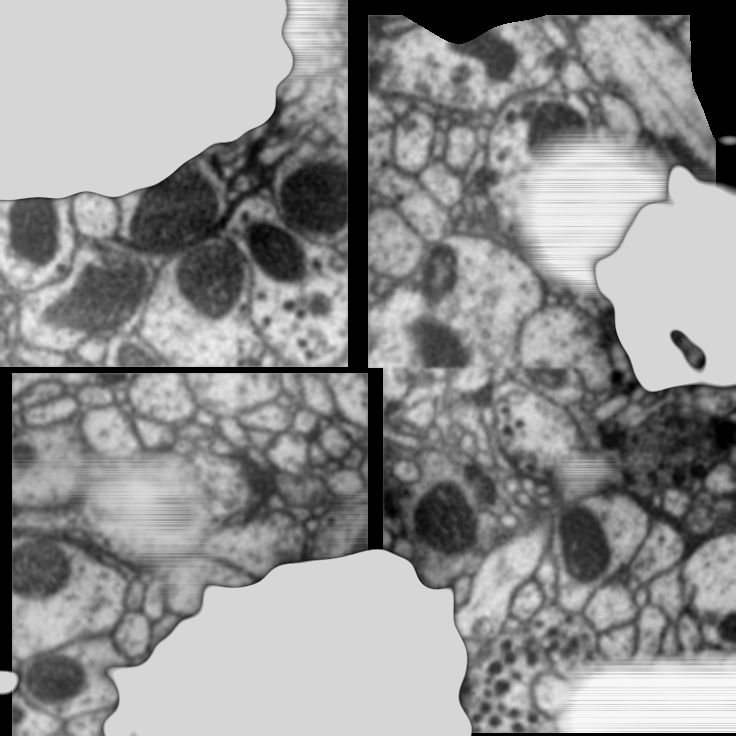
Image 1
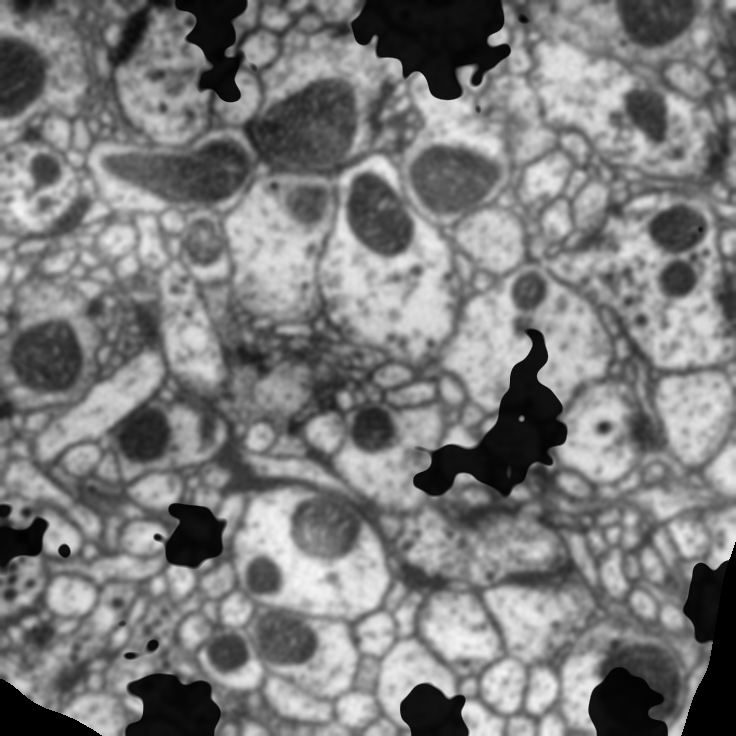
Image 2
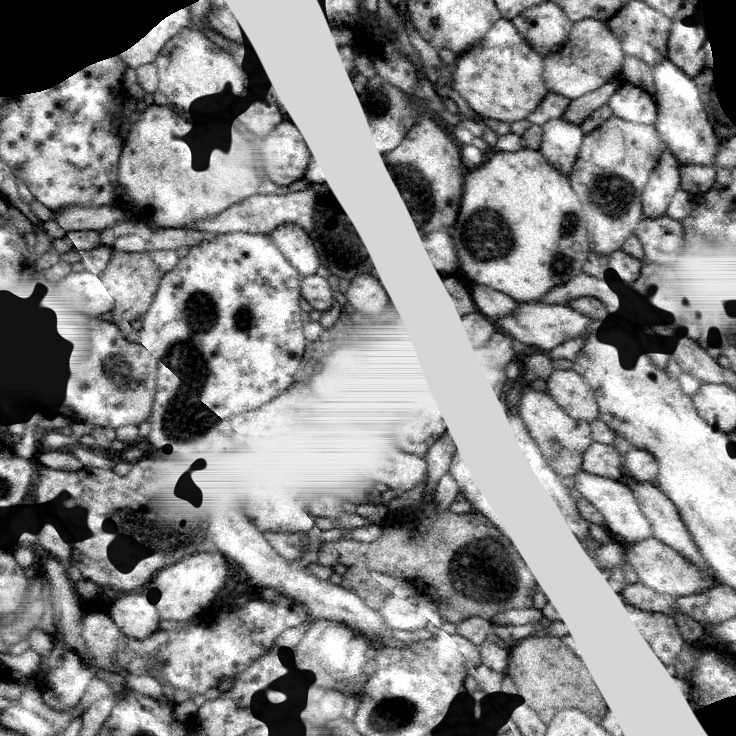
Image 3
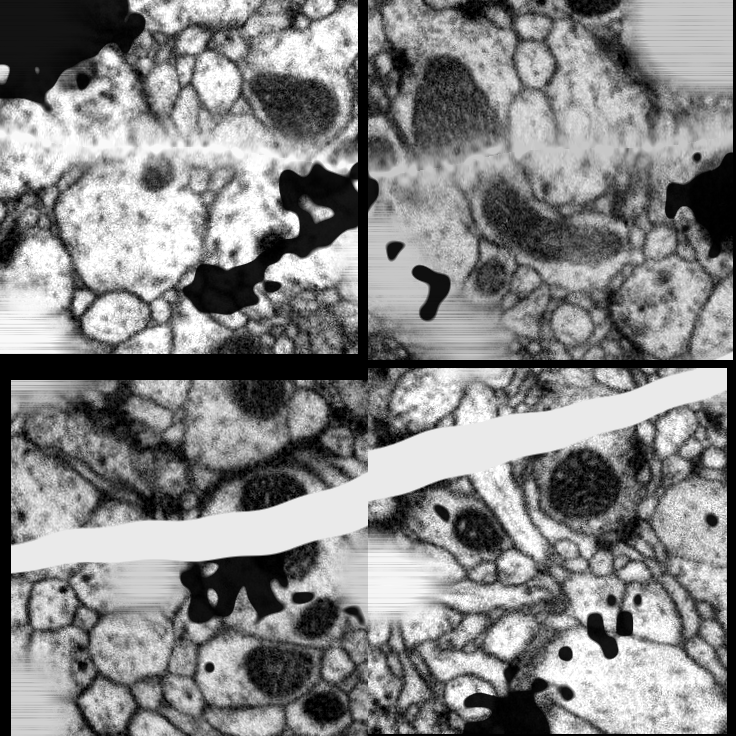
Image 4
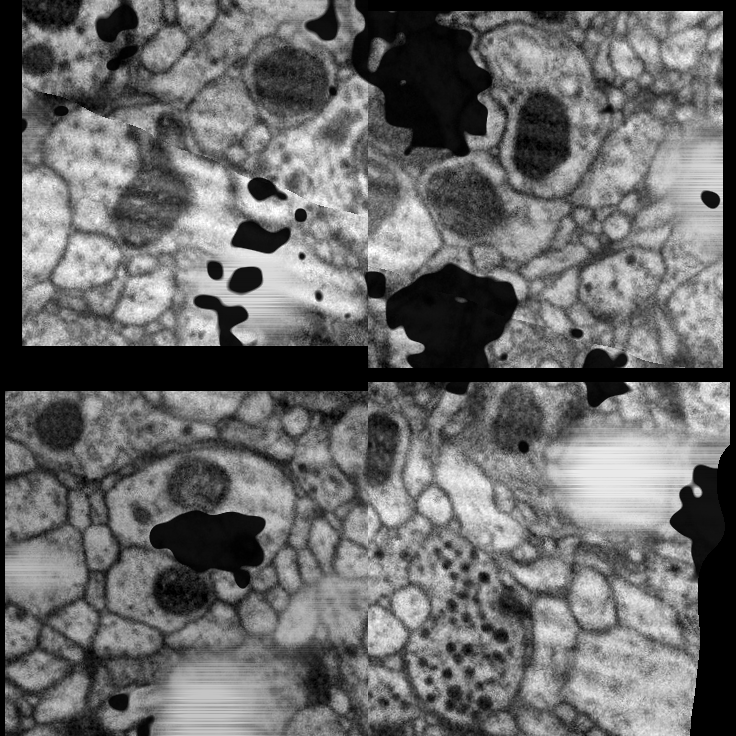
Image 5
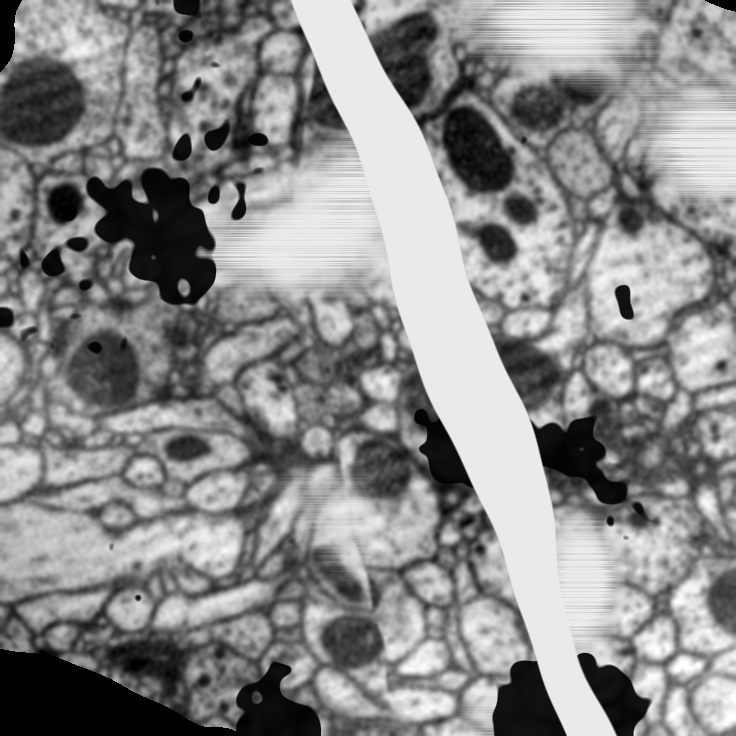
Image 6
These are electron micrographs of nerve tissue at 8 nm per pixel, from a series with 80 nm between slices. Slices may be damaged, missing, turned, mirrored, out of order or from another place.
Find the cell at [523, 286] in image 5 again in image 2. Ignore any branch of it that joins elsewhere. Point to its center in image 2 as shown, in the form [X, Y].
[116, 240]

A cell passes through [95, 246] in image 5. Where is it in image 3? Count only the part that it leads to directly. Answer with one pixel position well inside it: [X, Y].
[285, 151]

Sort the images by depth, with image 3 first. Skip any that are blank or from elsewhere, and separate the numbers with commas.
3, 6, 4, 2, 1, 5

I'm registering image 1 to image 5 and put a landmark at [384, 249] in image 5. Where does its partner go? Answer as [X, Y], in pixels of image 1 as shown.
[191, 336]

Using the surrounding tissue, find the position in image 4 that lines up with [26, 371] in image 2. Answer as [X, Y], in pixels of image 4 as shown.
[599, 505]

